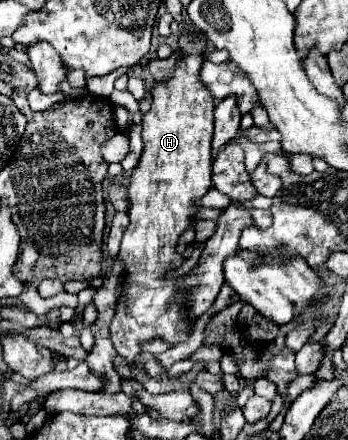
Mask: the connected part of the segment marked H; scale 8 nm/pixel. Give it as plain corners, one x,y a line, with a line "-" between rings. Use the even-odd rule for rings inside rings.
185,27
179,35
179,53
181,61
175,65
171,79
153,83
151,87
151,109
143,115
143,153
139,159
139,165
133,169
131,181
129,181
129,227
121,241
119,259
125,265
125,283
121,291
121,299
117,303
115,317
111,321
111,343
119,355
123,355
127,361
133,361
135,355
141,353
141,343
153,337
159,337
165,343
183,343
189,339
193,325
187,319
187,313
183,311
181,303
169,305
169,299
177,291
177,283
181,279
165,279
165,275
179,265
183,265
183,257
175,251
179,235
193,225
191,217
197,211
193,207
195,199
201,199
209,187
211,187
211,139
213,139
213,109
215,99
209,93
209,89
201,83
199,71
205,61
207,51
207,39
193,27

